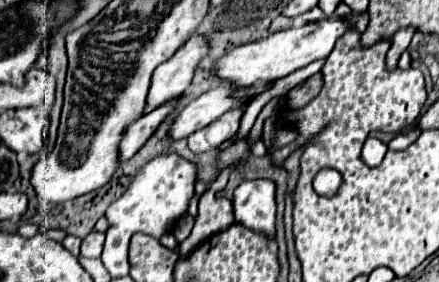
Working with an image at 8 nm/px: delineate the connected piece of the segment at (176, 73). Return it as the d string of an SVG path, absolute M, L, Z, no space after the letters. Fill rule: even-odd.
M191 37L167 63L161 63L151 77L151 87L147 95L147 111L143 115L155 111L157 107L179 97L191 83L193 71L201 57L209 51L205 39Z

